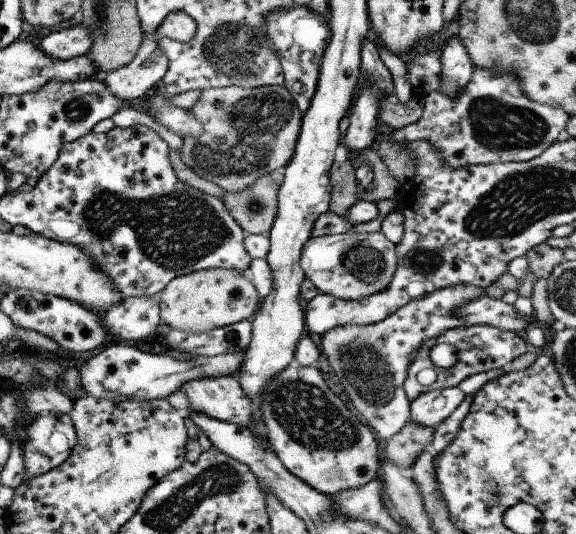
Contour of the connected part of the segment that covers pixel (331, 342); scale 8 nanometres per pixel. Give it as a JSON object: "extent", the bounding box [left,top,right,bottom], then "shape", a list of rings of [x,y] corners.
{"extent":[319,284,486,442],"shape":[[[455,284],[435,290],[419,300],[411,300],[385,320],[367,325],[337,326],[322,335],[319,341],[327,362],[351,398],[352,406],[367,422],[367,427],[375,432],[379,442],[388,441],[410,420],[410,402],[403,384],[407,380],[409,366],[413,364],[411,360],[419,352],[421,344],[452,328],[465,327],[459,308],[485,295],[486,288]]]}

